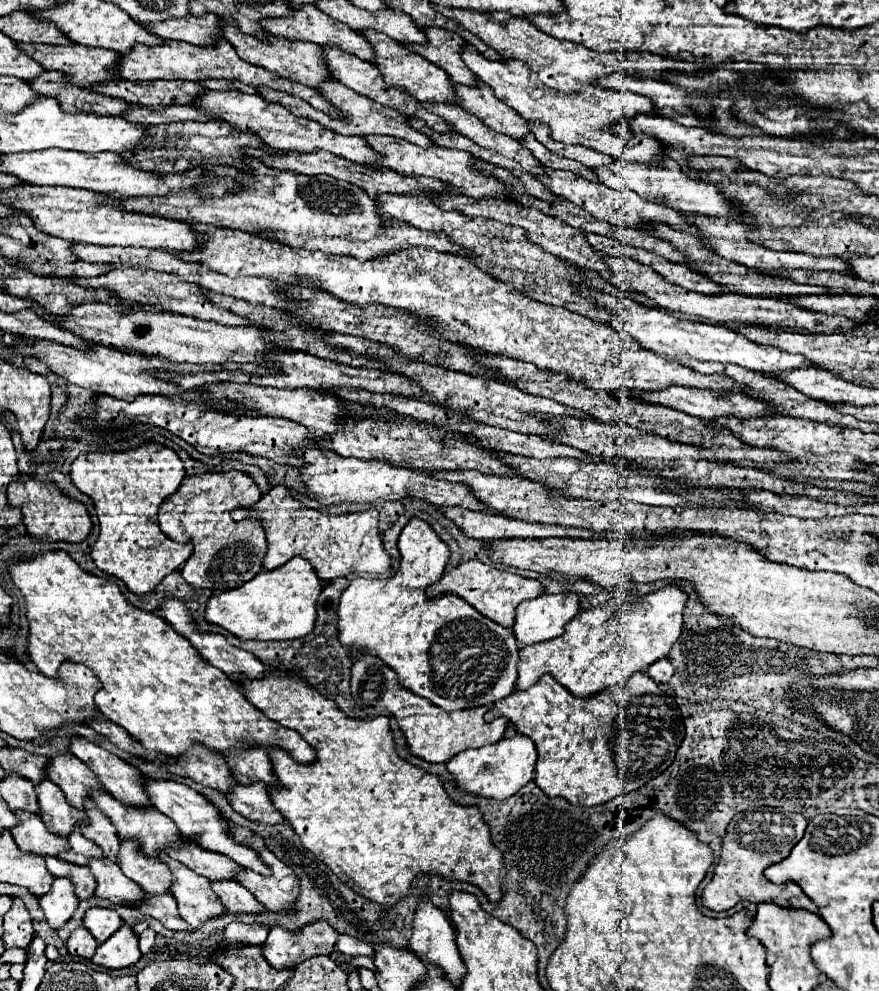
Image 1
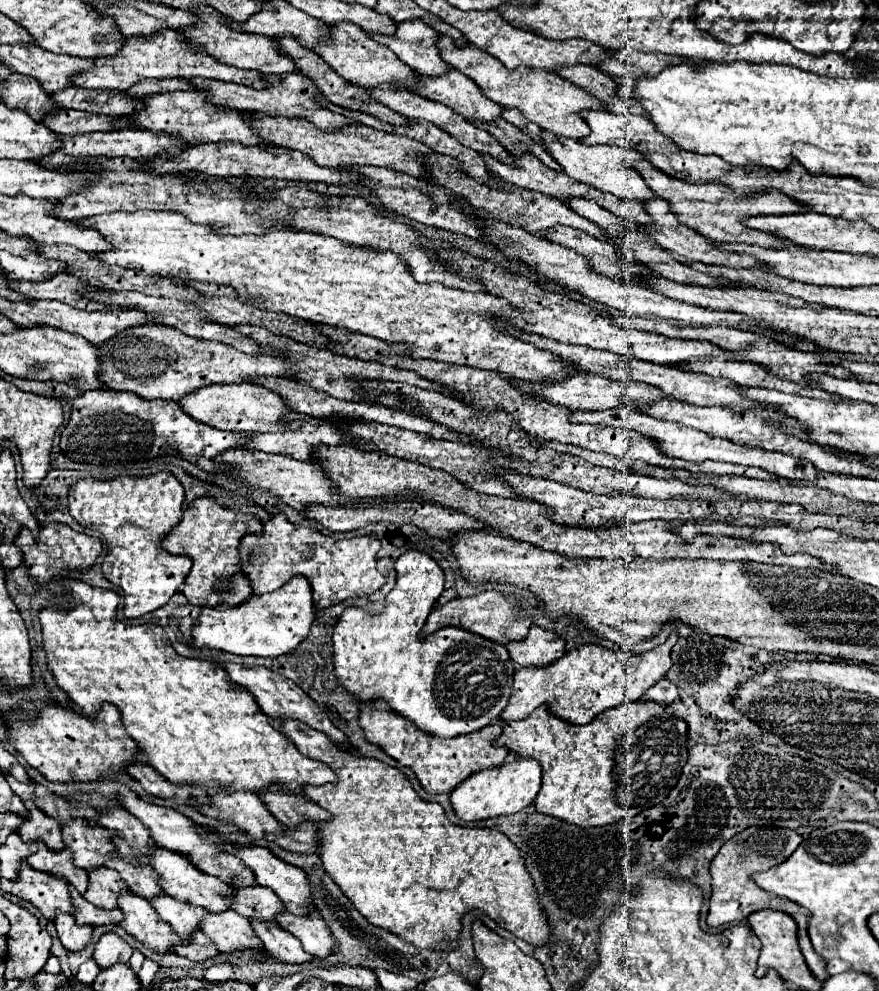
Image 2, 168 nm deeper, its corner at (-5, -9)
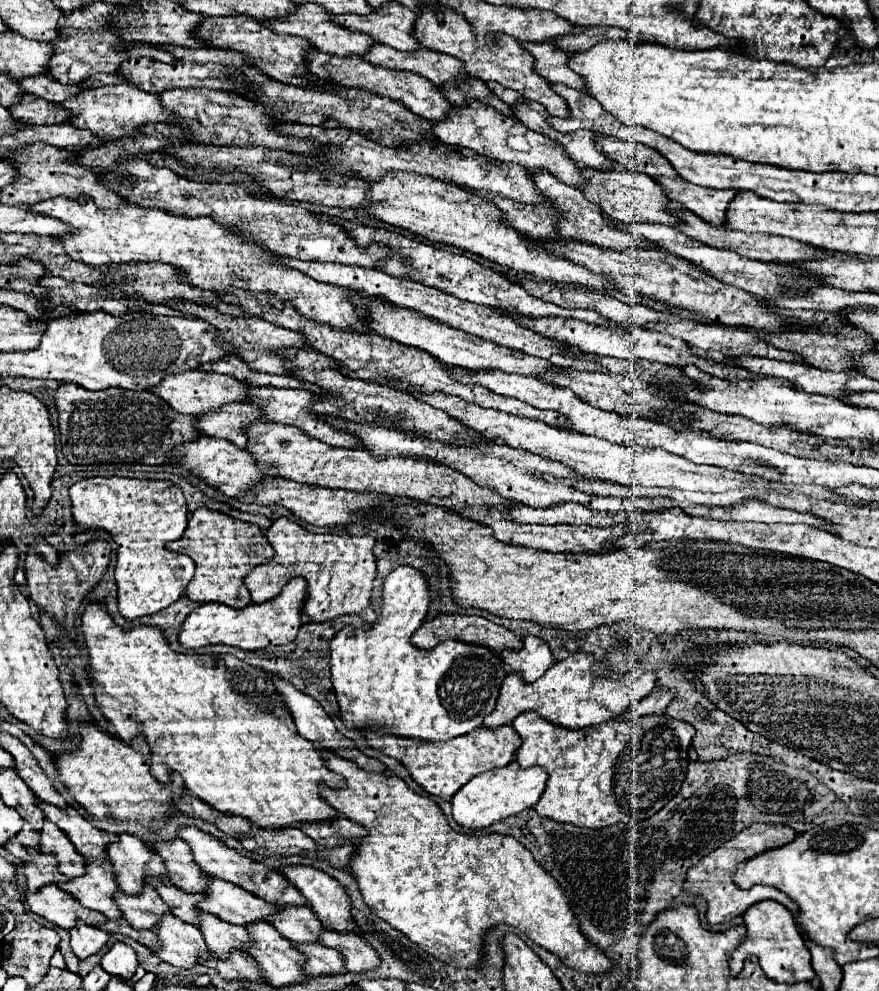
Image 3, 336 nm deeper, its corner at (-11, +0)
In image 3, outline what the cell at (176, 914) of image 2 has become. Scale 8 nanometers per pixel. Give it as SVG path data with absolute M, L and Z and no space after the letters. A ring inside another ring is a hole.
M200 913L200 929L206 939L206 945L212 953L216 953L220 959L228 959L232 951L246 951L246 941L250 941L250 935L246 935L244 927L230 925L210 913Z

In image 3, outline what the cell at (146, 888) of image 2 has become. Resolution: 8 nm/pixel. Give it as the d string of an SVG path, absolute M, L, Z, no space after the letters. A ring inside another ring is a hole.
M150 877L148 881L158 893L160 897L172 907L172 913L174 917L182 919L182 921L188 921L192 925L198 925L198 901L200 901L200 895L190 895L190 893L184 893L182 889L174 889L172 885L166 887L160 879L156 877Z

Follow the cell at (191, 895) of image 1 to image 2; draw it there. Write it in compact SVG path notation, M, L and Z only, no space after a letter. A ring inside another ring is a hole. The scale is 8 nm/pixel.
M226 910L220 914L206 912L204 920L200 922L200 930L218 946L220 952L264 948L264 944L252 932L250 920L236 914L236 910Z

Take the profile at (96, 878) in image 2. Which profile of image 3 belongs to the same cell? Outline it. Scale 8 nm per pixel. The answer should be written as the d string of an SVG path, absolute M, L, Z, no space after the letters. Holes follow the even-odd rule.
M148 885L142 895L124 895L122 891L116 895L116 903L128 923L132 923L134 929L150 929L154 931L156 919L162 917L162 913L170 913L170 907L158 897L156 889Z

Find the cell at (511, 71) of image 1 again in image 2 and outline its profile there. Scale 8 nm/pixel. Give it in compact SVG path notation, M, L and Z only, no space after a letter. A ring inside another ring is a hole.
M440 36L438 48L440 48L442 58L452 68L456 68L462 74L466 74L468 78L472 78L486 98L500 104L502 108L518 108L530 122L556 134L558 138L574 138L574 140L582 142L582 138L586 138L590 134L590 128L584 122L584 118L580 116L580 112L582 110L604 110L604 106L600 106L600 102L596 102L596 98L588 98L588 94L584 94L584 90L580 90L578 86L572 86L572 82L568 82L556 74L548 74L542 70L526 70L526 68L514 70L514 72L506 70L506 66L500 60L496 60L494 56L490 56L488 52L484 52L472 44L458 48L458 46L454 46L454 40L448 36Z

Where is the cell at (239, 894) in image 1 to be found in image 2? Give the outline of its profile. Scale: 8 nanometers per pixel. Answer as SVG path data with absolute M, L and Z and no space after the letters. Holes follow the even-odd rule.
M250 920L250 922L252 922L254 934L262 940L264 948L270 950L270 954L278 956L284 962L300 964L300 962L312 960L312 956L308 956L300 946L300 942L290 932L284 932L284 928L280 928L278 924L264 922L264 920Z

